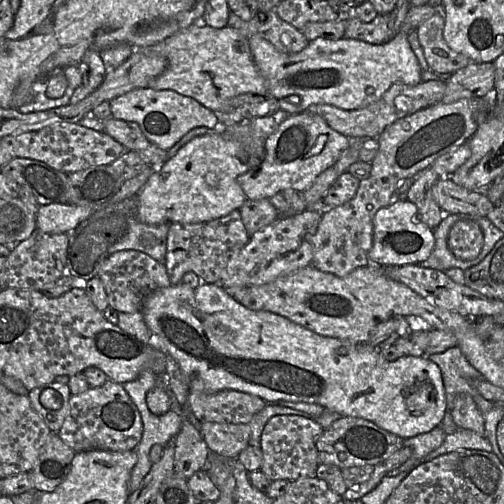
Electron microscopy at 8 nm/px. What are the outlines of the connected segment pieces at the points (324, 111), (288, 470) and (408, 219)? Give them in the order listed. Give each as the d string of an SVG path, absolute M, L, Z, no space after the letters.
M428 80L417 85L397 83L392 85L375 103L358 110L345 110L329 104L314 104L306 111L321 116L327 124L350 139L376 139L389 125L423 108L440 103L446 90L446 81Z
M277 415L266 423L260 440L262 465L260 470L270 481L293 482L303 477L315 476L318 466L317 441L324 429L317 421L295 415Z
M404 198L379 209L373 218L373 244L368 252L370 262L381 267L420 264L435 247L433 230L418 219L417 207Z

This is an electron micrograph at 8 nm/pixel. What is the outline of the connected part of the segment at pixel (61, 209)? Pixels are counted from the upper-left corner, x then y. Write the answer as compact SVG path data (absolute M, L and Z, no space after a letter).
M71 204L40 205L35 213L36 228L46 233L68 233L94 211L87 206Z

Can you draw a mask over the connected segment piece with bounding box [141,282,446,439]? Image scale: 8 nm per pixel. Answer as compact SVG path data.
M181 282L177 285L170 285L166 288L157 289L145 298L143 305L142 305L141 312L144 316L144 321L146 323L148 329L150 330L151 334L153 335L153 339L154 339L155 343L159 347L161 347L169 356L171 356L180 366L181 370L183 371L183 374L186 377L189 390L196 390L196 391L202 391L202 392L208 392L208 393L215 393L215 392L219 392L219 391L223 391L223 390L235 390L235 391L240 391L240 392L248 393L251 395L255 395L255 396L261 398L262 400L264 400L268 404L272 404L275 402L281 402L281 401L315 403L315 404L319 404L319 405L323 406L324 409L339 413L343 417L357 417L357 418L362 418L362 419L371 421L374 424L376 424L378 427L380 427L380 428L382 428L388 432L391 432L391 433L393 433L393 434L395 434L395 435L397 435L403 439L415 437L419 434L423 434L423 433L427 433L427 432L431 431L435 427L440 426L441 422L444 418L444 415L446 412L446 394L445 394L445 389L444 389L441 371L440 371L439 367L435 363L433 363L432 361L427 359L427 357L402 356L402 357L399 357L395 361L387 361L386 359L384 359L382 357L381 350L379 350L378 347L373 347L367 343L354 344L354 343L351 343L349 341L344 341L344 340L340 340L337 338L321 336L321 335L316 334L315 332L313 332L307 328L304 328L304 327L302 327L302 326L300 326L300 325L298 325L298 324L290 321L289 319L287 319L283 316L280 316L278 314L271 313L268 311L250 310L250 309L246 308L245 306L243 306L241 303L239 303L237 300L235 300L227 292L227 290L225 288L223 288L220 284L206 284L206 283L202 282L198 287L191 287L191 286L183 284Z

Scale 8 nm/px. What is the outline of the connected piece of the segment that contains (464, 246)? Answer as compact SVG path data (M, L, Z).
M461 219L450 228L447 245L455 257L462 260L473 260L481 252L484 235L476 221Z

